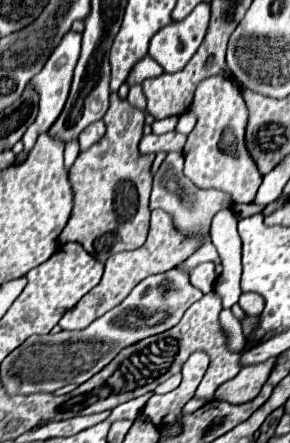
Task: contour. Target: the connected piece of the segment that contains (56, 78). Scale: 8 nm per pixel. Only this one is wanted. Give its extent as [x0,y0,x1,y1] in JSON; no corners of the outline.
[22,31,82,153]

